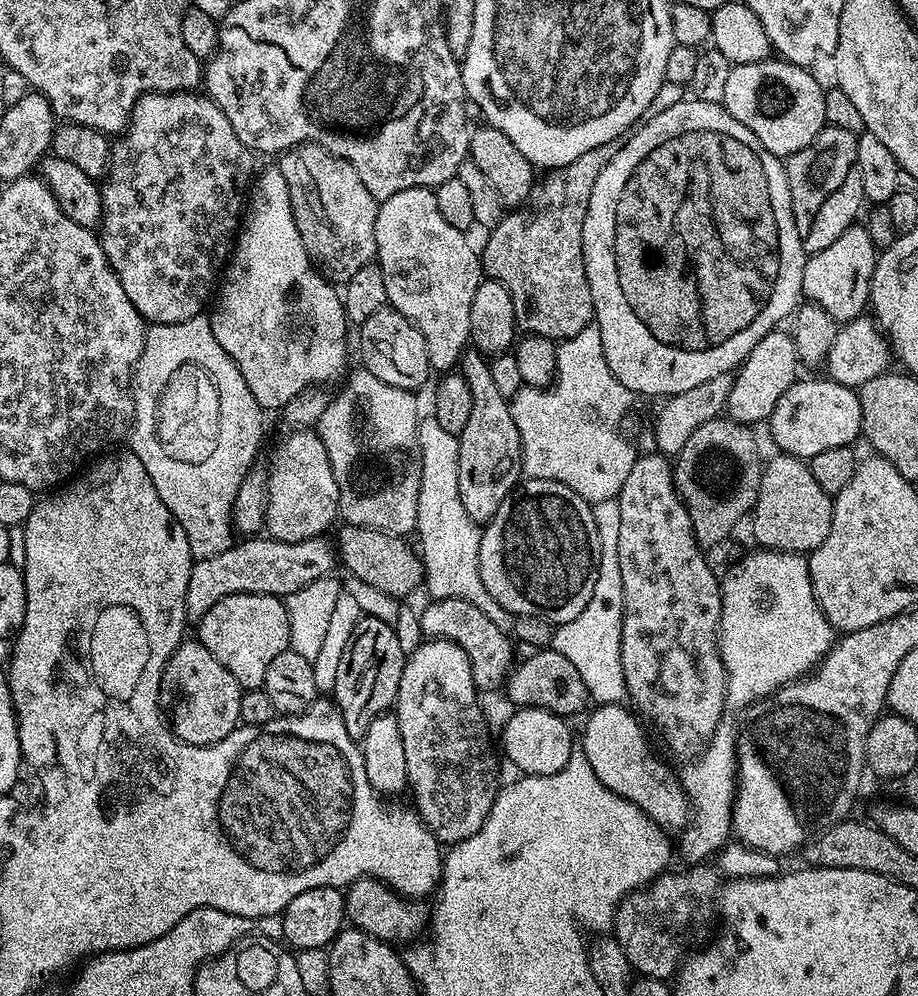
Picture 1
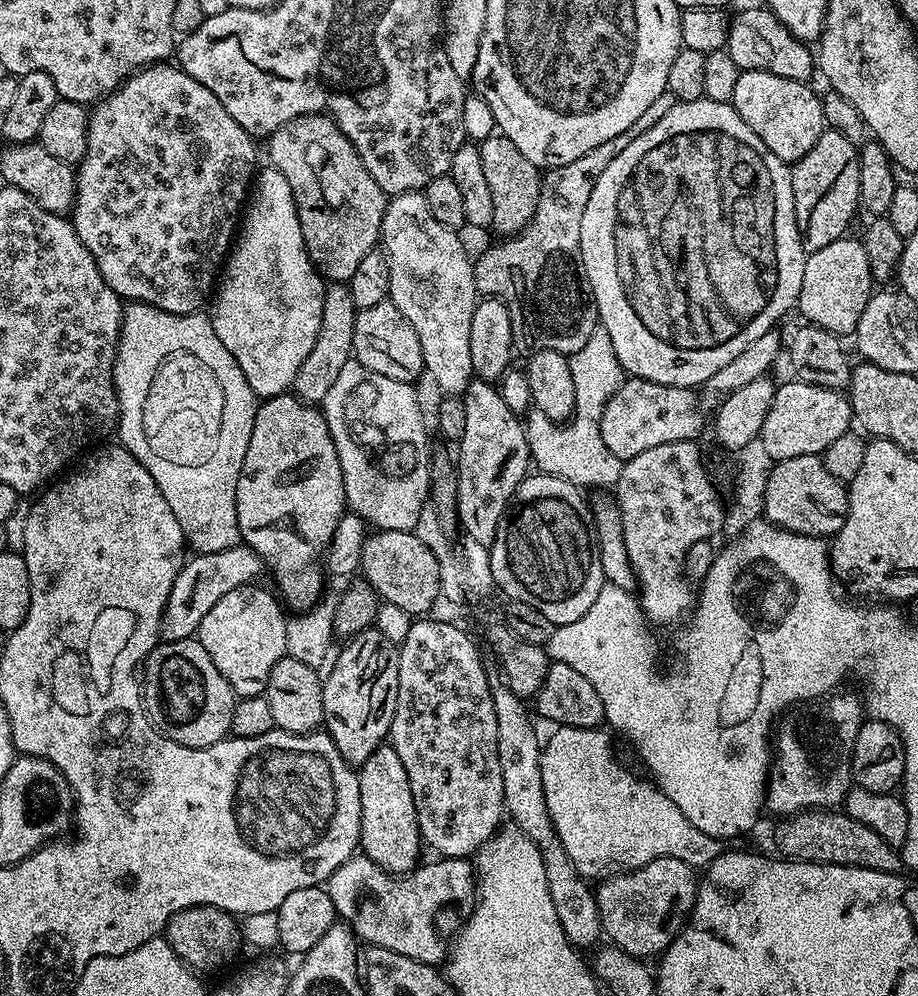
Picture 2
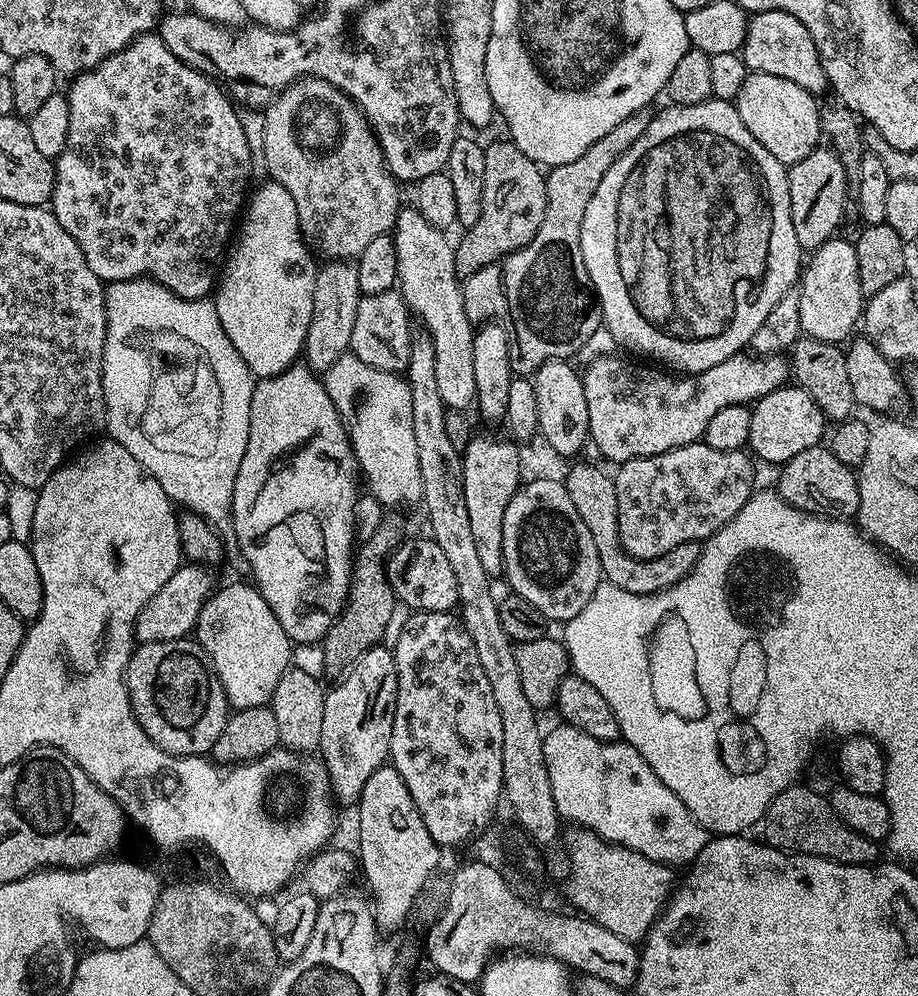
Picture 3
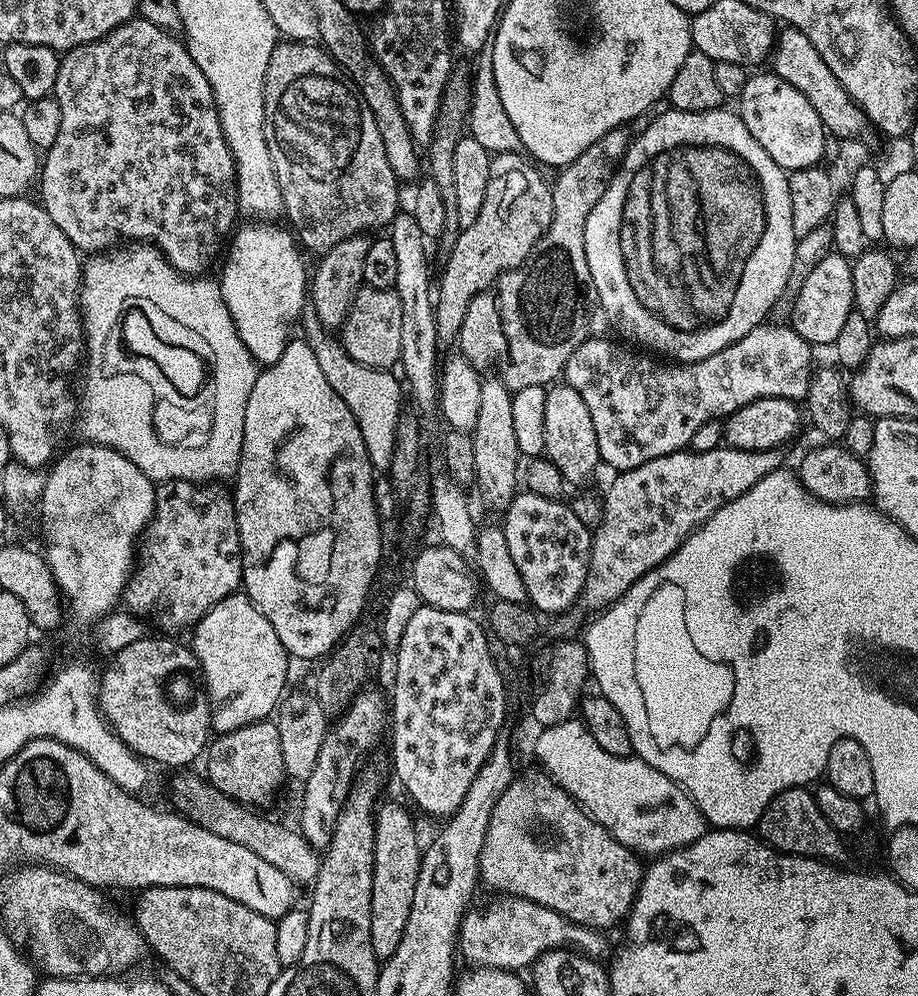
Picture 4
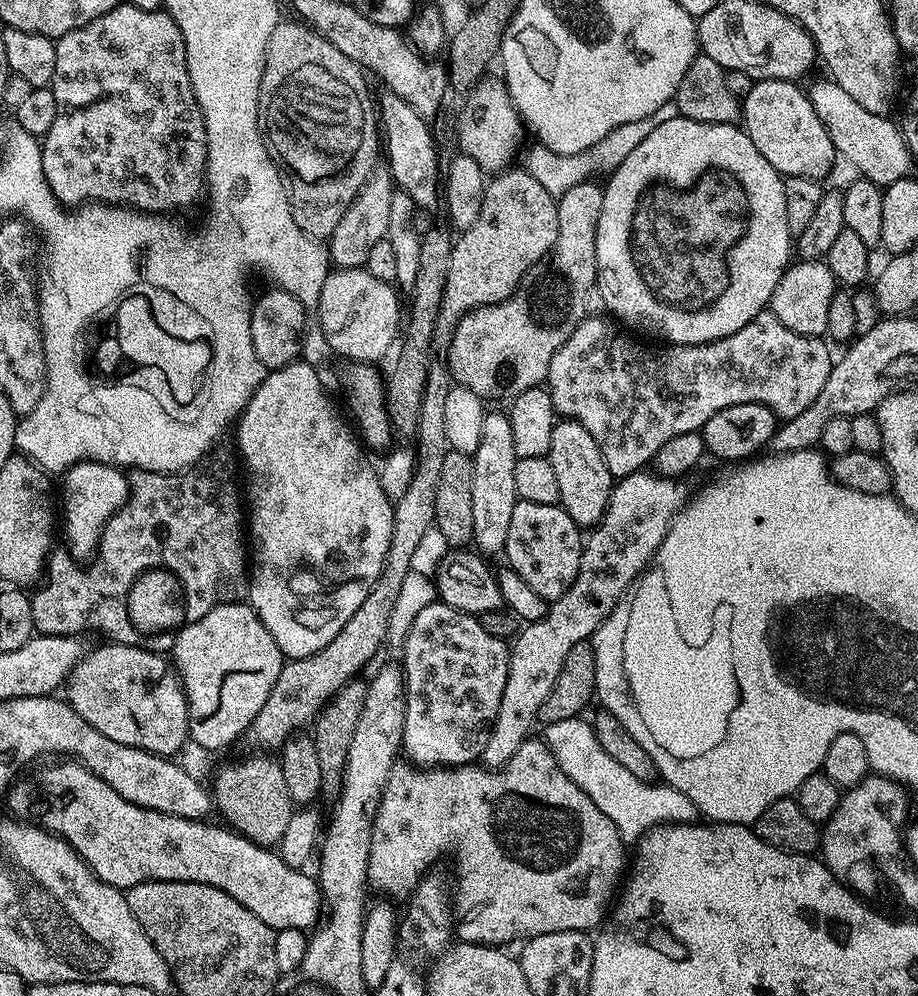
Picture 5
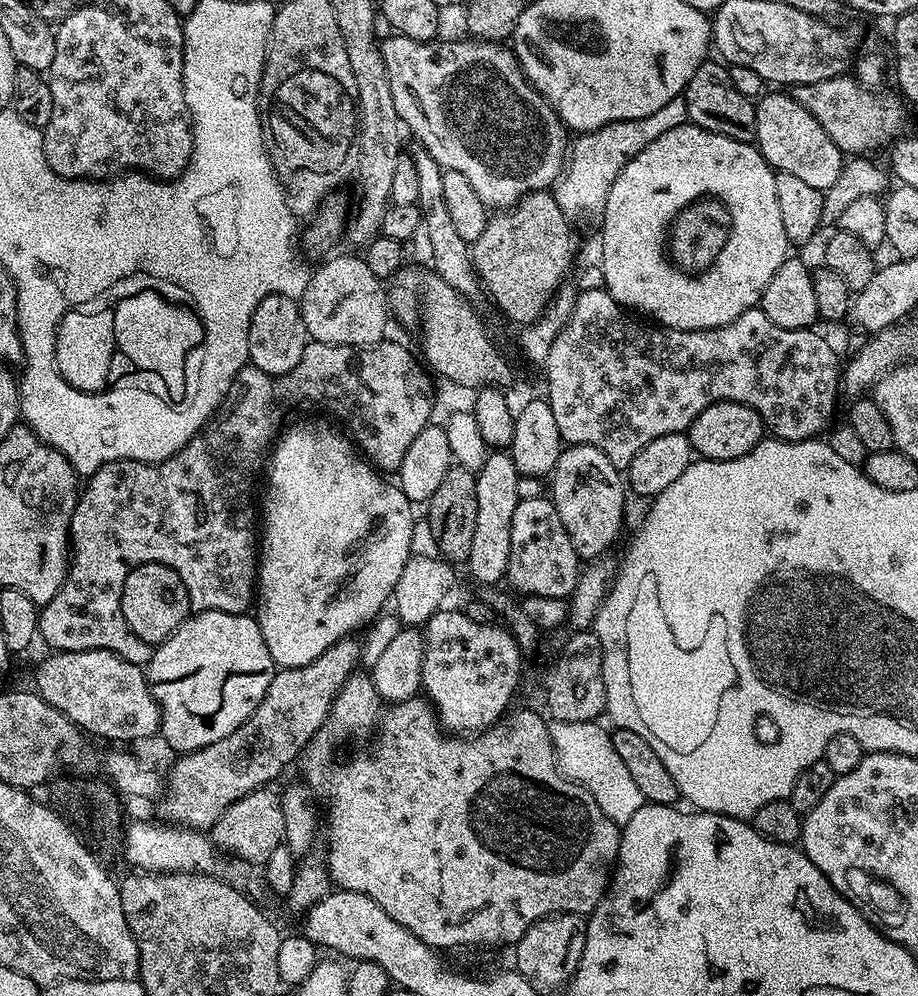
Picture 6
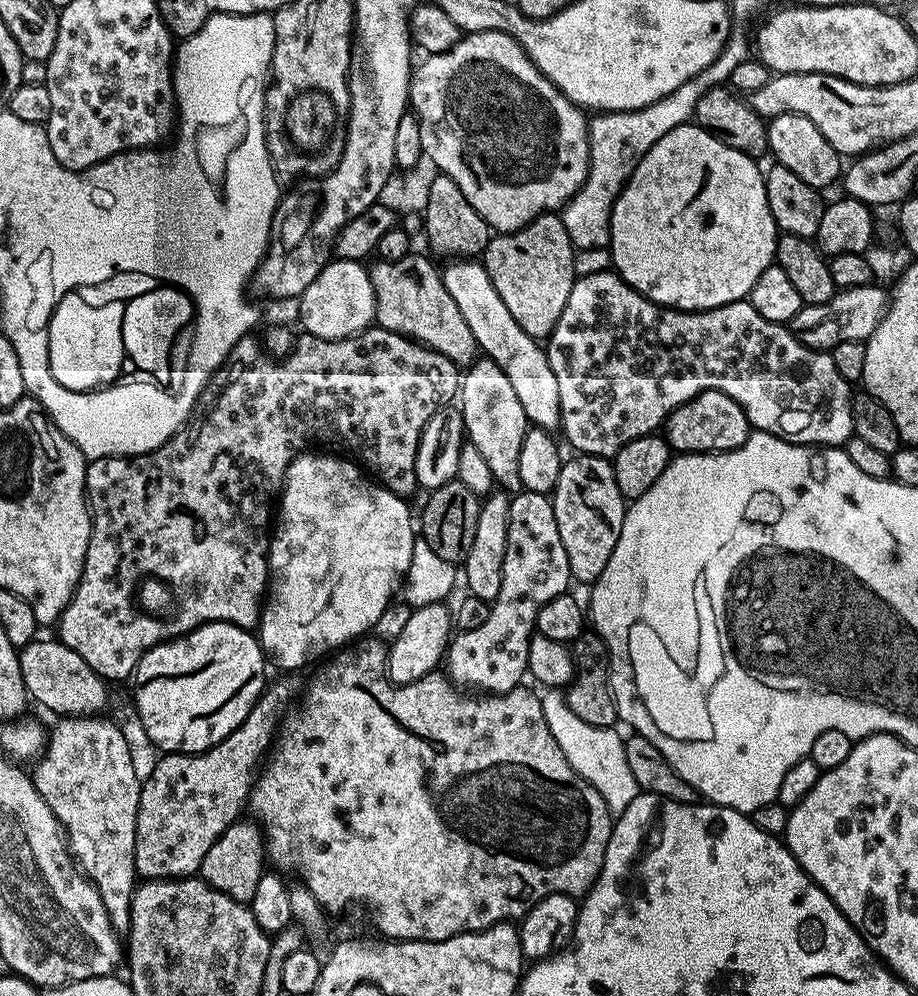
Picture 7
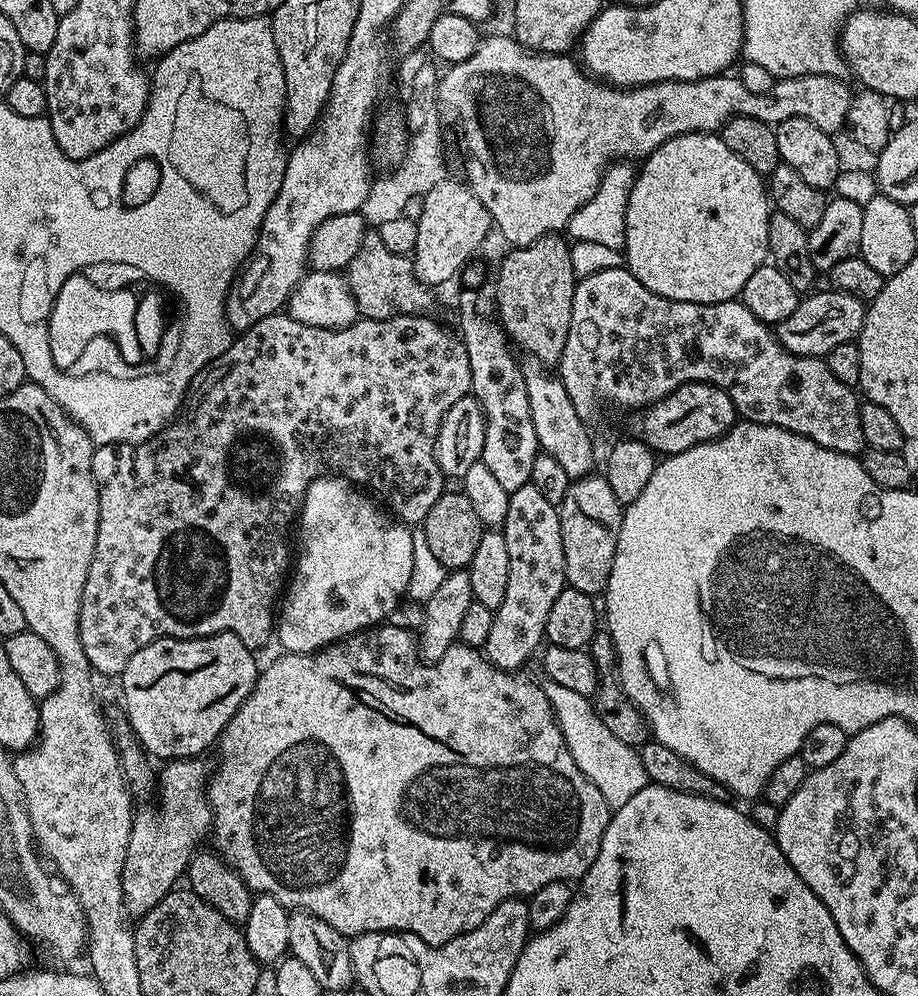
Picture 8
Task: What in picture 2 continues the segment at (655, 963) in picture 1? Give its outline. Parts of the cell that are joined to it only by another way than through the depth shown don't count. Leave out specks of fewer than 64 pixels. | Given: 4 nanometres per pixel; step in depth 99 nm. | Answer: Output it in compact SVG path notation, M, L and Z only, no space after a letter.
M654 858L643 868L631 869L630 874L608 874L595 889L600 911L600 927L615 947L626 954L641 958L659 957L670 946L692 915L696 901L698 872L691 864L678 858Z

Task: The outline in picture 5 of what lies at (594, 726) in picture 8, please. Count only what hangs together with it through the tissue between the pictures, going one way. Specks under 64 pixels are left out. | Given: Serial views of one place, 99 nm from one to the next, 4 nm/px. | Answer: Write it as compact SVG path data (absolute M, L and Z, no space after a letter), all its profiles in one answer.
M575 716L562 722L554 722L543 729L542 739L554 754L558 766L577 784L582 791L614 822L620 831L620 838L625 842L639 841L652 828L660 824L690 824L697 819L698 813L694 802L682 794L682 790L674 790L674 786L663 782L643 780L630 774L619 762L614 762L602 746L598 746L598 738L594 738L594 730L587 719Z

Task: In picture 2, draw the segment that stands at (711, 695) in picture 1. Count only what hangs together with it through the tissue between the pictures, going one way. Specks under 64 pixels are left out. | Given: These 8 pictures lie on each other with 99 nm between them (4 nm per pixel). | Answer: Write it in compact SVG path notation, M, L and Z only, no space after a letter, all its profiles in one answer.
M683 440L654 446L654 450L642 450L642 454L623 461L620 477L614 485L614 503L620 509L622 535L630 566L636 575L640 608L644 612L644 619L652 626L676 624L693 611L694 588L691 588L693 585L685 575L684 565L687 550L694 542L712 540L715 532L719 533L724 526L726 504L720 501L720 492L712 485L704 469L698 445L696 440Z

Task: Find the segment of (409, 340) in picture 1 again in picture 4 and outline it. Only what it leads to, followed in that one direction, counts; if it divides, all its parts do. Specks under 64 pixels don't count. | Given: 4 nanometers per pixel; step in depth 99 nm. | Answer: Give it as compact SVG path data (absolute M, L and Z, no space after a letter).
M361 287L352 299L338 336L344 349L368 368L391 369L400 359L402 350L402 302L394 290Z

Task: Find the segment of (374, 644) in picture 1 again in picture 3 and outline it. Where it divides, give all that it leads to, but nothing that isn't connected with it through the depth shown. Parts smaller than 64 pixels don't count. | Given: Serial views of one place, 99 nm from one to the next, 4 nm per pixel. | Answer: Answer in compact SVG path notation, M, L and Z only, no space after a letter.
M377 646L366 650L333 684L336 685L324 693L318 756L328 771L333 797L341 805L355 805L362 794L362 786L366 786L366 778L370 778L374 770L385 767L389 759L398 694L398 670L393 649Z

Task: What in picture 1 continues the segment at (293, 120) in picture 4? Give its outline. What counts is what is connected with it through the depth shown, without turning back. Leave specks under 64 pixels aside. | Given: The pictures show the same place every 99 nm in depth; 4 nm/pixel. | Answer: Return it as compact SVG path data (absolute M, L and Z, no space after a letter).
M299 144L279 157L278 167L290 190L292 217L302 234L302 246L312 257L317 272L329 282L343 286L362 266L376 258L374 222L378 202L366 190L358 170L342 158L330 154L320 144Z

